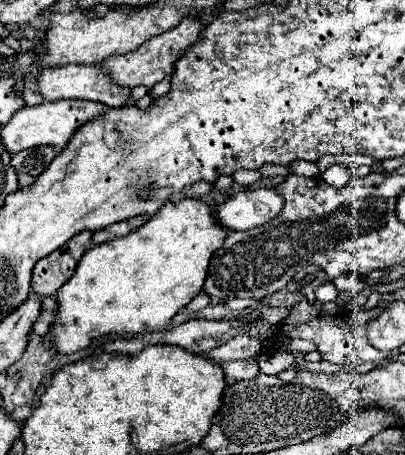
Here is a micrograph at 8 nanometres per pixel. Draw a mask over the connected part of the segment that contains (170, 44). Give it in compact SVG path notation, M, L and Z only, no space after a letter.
M186 16L178 26L170 28L170 32L158 34L150 40L146 40L138 50L128 52L128 54L120 54L120 56L110 56L104 62L100 62L98 66L104 68L110 78L126 88L134 88L134 86L146 86L148 90L152 86L156 86L160 80L164 80L166 76L170 76L174 72L174 62L186 52L186 48L190 48L192 44L196 44L200 40L200 32L204 30L204 24L200 18L190 18Z

